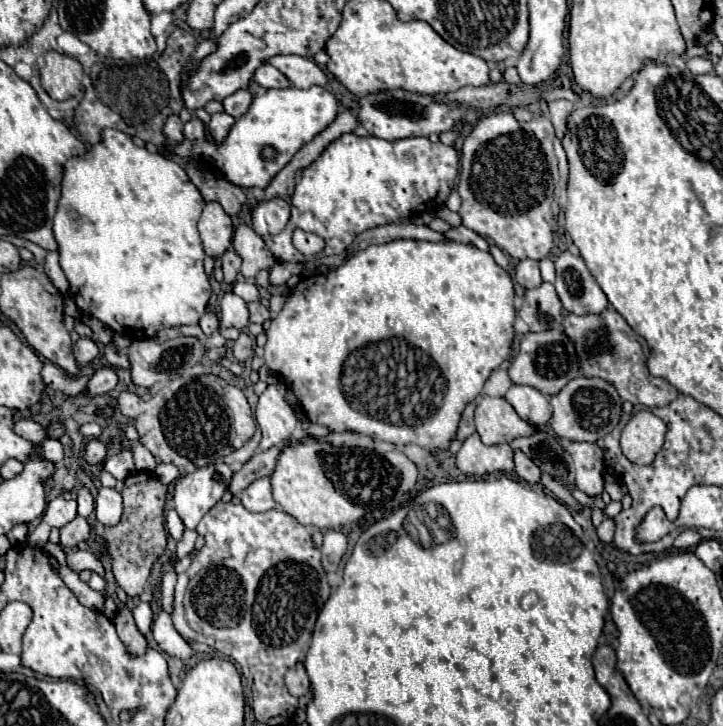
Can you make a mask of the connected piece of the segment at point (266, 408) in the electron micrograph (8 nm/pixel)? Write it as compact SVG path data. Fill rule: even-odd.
M274 383L268 385L268 389L260 395L260 401L256 405L256 421L262 427L260 451L282 445L292 437L296 429L296 417L284 399L284 393L286 387L282 383Z

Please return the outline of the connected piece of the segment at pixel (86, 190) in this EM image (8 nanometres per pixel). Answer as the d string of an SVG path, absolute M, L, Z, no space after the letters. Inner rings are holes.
M104 129L102 133L102 141L94 147L90 147L90 151L82 157L74 157L64 165L64 179L62 179L62 199L58 203L58 213L54 217L54 235L58 241L58 253L60 253L60 267L66 275L66 279L70 281L70 295L74 299L74 303L78 305L78 309L86 315L94 315L98 317L106 327L110 327L114 333L120 333L128 339L152 339L156 337L156 333L160 329L168 329L168 327L182 327L182 325L196 325L198 319L202 317L212 287L208 281L208 275L204 271L204 249L202 249L202 241L198 235L197 223L200 213L204 209L204 199L200 195L200 191L192 185L192 181L188 179L186 171L174 163L172 159L168 159L166 155L158 155L158 153L150 153L144 147L138 147L132 143L132 139L116 129Z

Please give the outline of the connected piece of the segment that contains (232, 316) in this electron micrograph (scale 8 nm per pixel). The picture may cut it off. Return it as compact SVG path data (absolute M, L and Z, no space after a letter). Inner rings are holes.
M226 293L220 301L220 327L222 329L234 327L238 331L244 331L248 323L250 323L250 313L246 301L234 293Z

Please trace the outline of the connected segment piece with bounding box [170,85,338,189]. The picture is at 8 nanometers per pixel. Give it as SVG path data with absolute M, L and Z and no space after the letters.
M288 87L288 89L268 89L264 95L254 97L250 109L246 115L242 115L234 127L230 129L226 141L222 145L216 145L212 141L206 139L204 135L204 123L192 115L186 123L184 123L184 141L170 147L170 151L178 153L180 157L204 157L208 161L212 161L222 175L238 185L238 187L266 187L272 177L300 151L300 147L308 141L312 141L312 137L320 131L324 131L338 115L338 99L334 97L332 91L324 89L324 87L310 87L310 89L296 89L296 87Z

